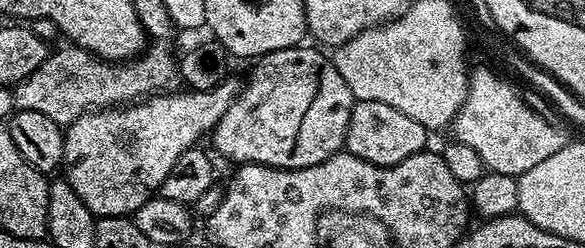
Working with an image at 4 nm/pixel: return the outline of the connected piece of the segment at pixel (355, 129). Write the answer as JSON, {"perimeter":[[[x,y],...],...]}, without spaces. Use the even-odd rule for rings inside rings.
{"perimeter":[[[361,101],[354,103],[351,122],[347,126],[344,151],[363,158],[375,166],[395,166],[411,154],[426,151],[430,133],[415,119],[384,102]]]}

